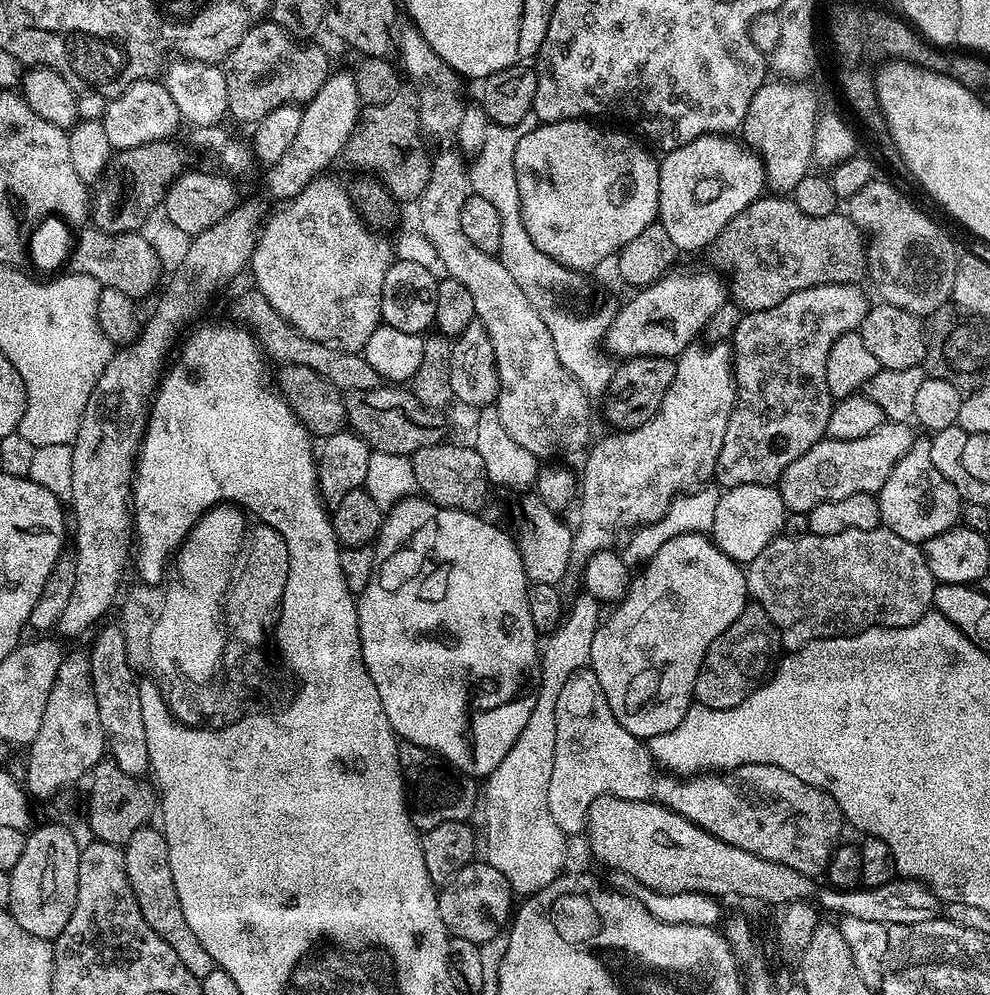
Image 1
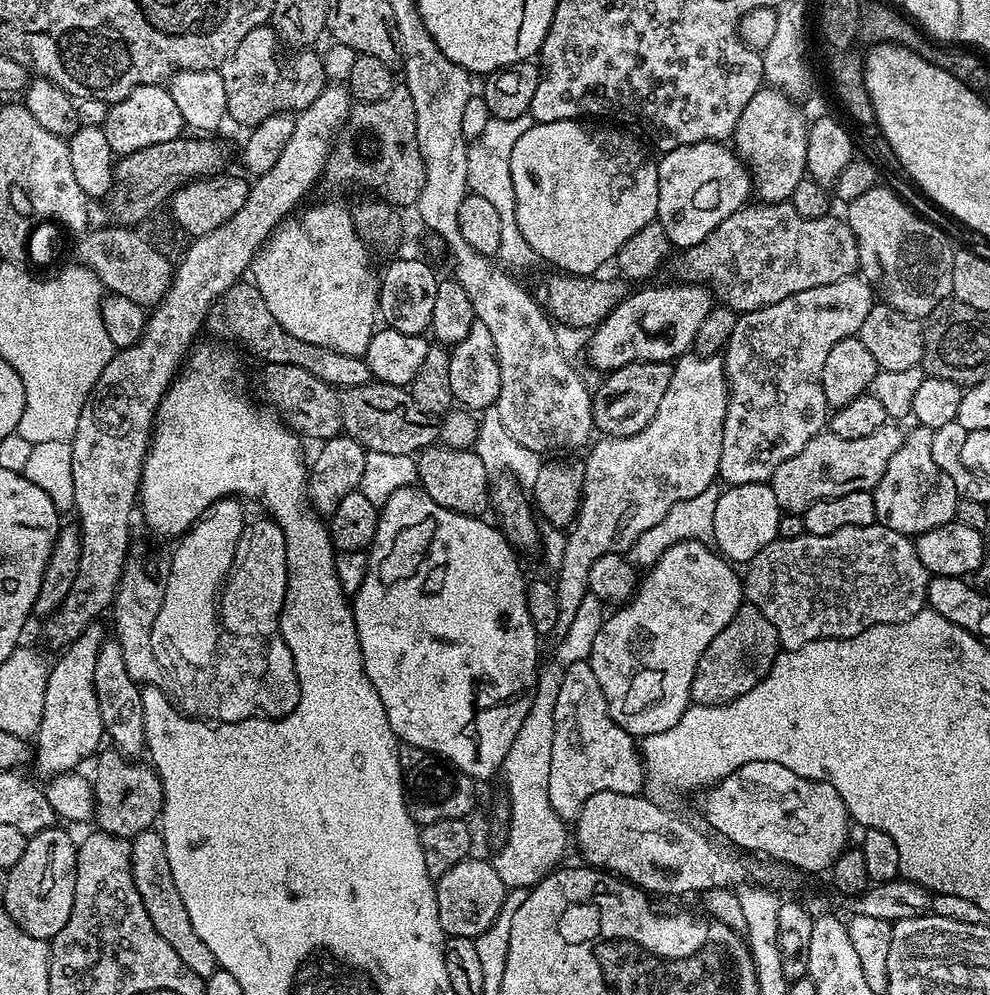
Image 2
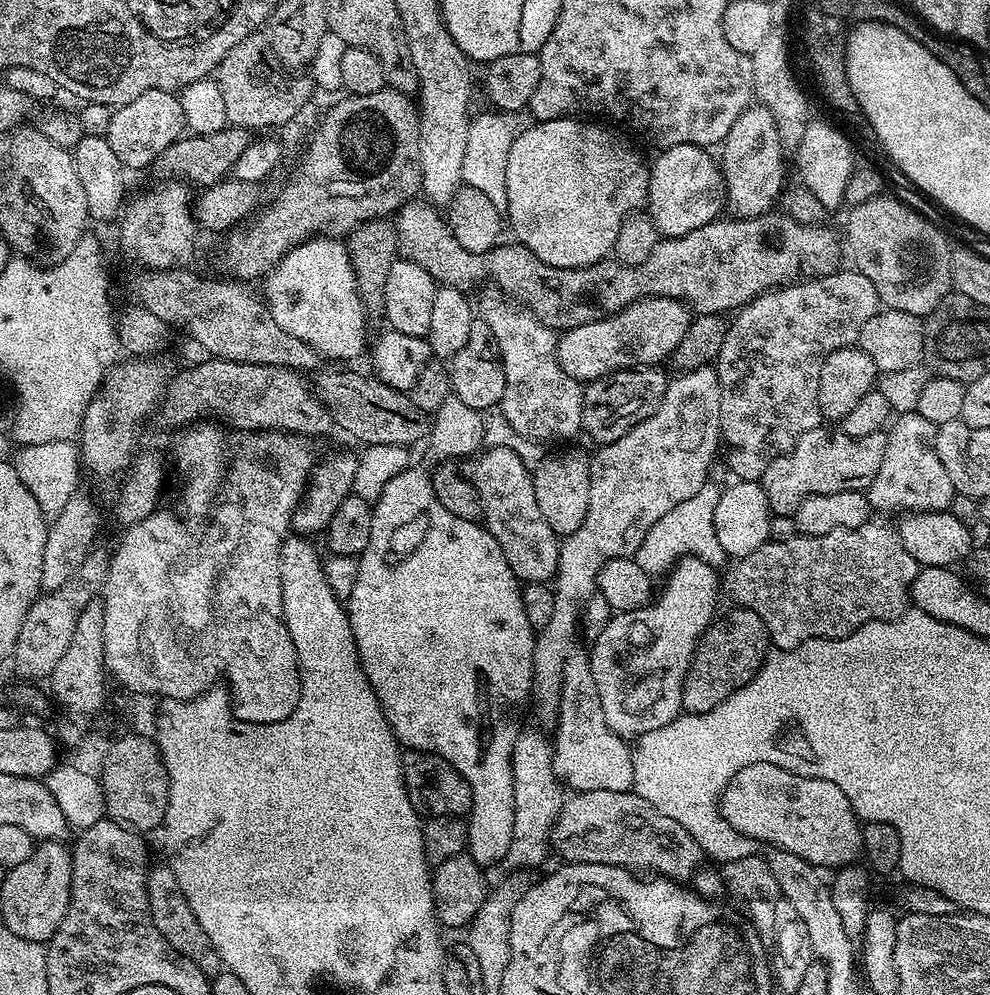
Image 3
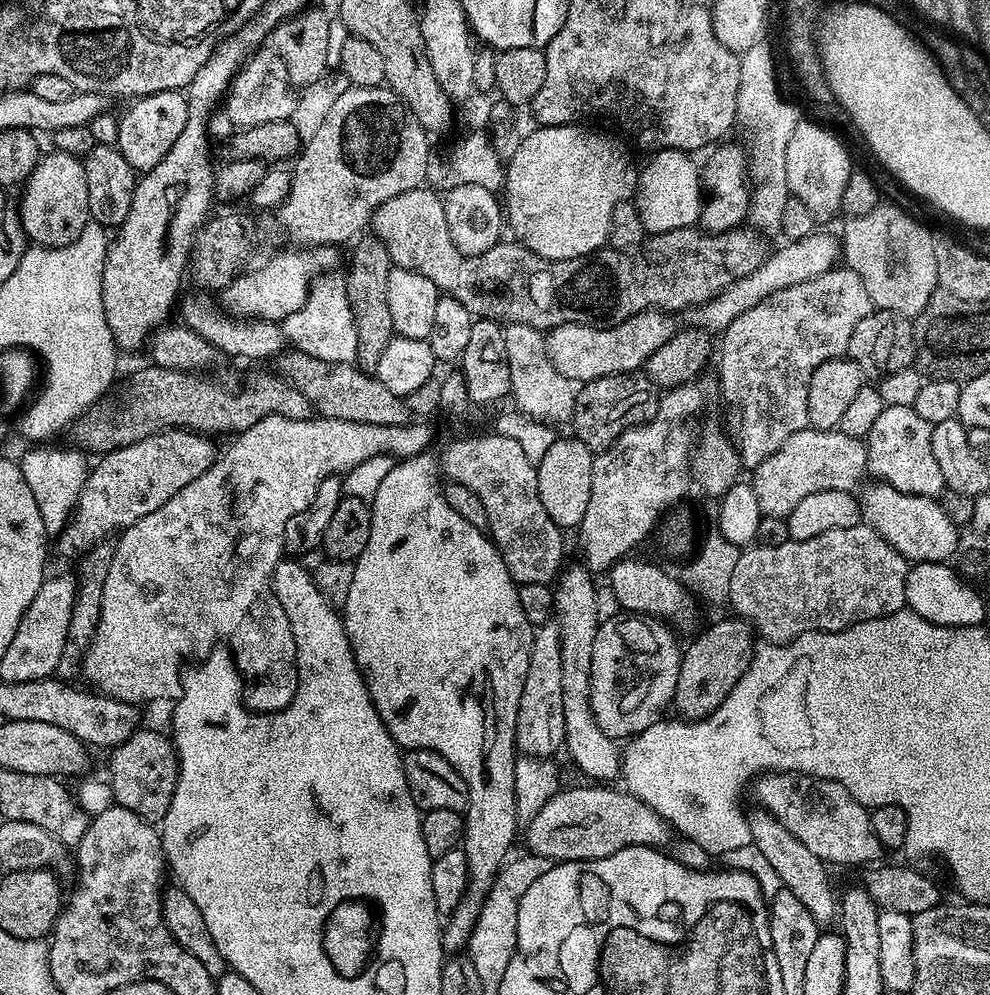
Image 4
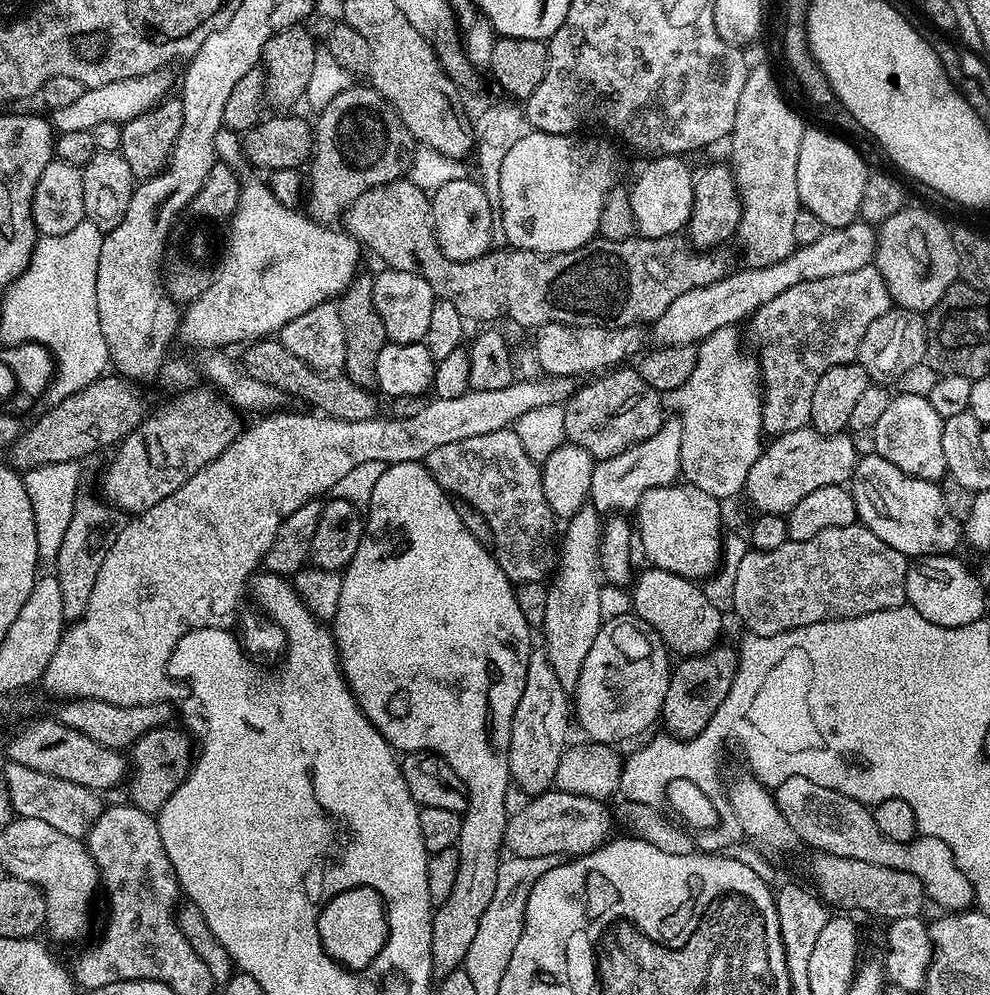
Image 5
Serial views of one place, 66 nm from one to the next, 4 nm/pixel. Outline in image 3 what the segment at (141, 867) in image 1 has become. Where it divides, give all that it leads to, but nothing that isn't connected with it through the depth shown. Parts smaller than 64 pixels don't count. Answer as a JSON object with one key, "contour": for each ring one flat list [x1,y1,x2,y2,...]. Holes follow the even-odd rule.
{"contour":[[167,862,153,863,149,867,146,894,150,902,150,918,154,918,158,934,162,934,162,938,182,954,182,958,190,958,190,962,194,962,194,966,209,978,225,971,214,942,210,942,206,930,202,930,202,922,198,922,194,910,190,910,190,902,186,902,186,894,182,894,182,886,178,886,178,878,174,878,174,870]]}

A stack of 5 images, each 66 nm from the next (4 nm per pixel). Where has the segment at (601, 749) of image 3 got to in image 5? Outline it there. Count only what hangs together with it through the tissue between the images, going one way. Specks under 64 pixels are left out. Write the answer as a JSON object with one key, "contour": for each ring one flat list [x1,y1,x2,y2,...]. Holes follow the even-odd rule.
{"contour":[[585,502,566,520,558,544,558,563,548,584,546,618,542,629,543,647,548,653,550,666,554,666,554,674,558,674,558,682,562,682,566,690,575,689,578,676,582,674,582,662,586,662,586,654,590,654,590,646,594,646,594,638,598,638,602,623,599,605,602,576,598,571,601,535,598,519,600,516,595,506]]}

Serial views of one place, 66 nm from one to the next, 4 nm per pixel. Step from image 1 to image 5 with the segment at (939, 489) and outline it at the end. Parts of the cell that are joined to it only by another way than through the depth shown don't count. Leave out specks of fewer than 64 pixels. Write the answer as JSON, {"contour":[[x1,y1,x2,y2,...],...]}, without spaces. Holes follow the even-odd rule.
{"contour":[[900,392,888,401,882,418,878,418,875,428,870,433,875,455,886,458,886,462,894,462,907,476,923,480,945,479,948,467,946,454,942,454,942,430,944,417,930,406,928,397,918,394]]}

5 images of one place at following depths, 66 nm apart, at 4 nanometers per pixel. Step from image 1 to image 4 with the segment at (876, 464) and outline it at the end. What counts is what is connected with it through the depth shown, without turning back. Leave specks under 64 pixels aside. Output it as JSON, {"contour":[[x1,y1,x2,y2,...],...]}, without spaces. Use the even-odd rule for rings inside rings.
{"contour":[[811,426,790,434,784,445,766,462,762,462,751,473,752,489,758,494,761,513,766,516,788,517,790,510,809,494,818,490,846,490,852,492,855,484,870,468,867,443,863,439,847,436,839,430,825,430]]}

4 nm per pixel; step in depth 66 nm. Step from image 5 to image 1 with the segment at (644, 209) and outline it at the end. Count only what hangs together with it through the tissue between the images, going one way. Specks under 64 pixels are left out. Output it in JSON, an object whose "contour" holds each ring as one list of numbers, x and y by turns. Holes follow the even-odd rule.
{"contour":[[728,134,699,136,659,161,658,223,681,253,715,245,722,230,766,188,764,162,739,139]]}

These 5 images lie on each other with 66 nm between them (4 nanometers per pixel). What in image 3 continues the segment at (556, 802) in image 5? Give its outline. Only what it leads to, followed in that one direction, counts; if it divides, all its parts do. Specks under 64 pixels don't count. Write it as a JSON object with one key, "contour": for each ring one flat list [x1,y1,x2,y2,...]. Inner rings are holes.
{"contour":[[590,790,569,795,560,805,549,841,563,861,573,864,618,865,638,874,657,874,677,882,687,881,701,867,704,855,693,836,674,818,654,810,646,798,631,790]]}

